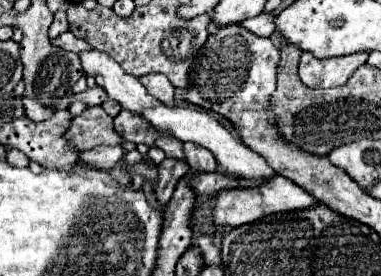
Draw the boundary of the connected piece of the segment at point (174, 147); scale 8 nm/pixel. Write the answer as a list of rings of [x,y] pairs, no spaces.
[[[159,136],[159,138],[157,138],[157,142],[155,142],[155,146],[157,146],[157,148],[161,148],[169,158],[185,160],[185,158],[183,158],[183,150],[181,150],[183,142],[181,142],[181,140],[177,140],[177,138],[171,138],[171,136]]]

